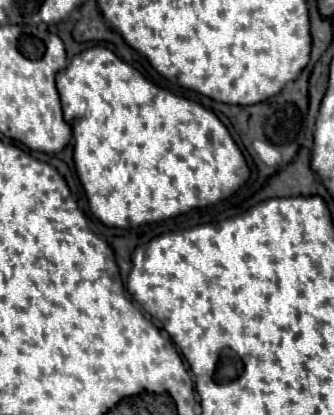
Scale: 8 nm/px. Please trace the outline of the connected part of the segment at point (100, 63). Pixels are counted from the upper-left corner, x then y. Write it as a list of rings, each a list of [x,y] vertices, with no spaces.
[[[92,47],[78,53],[64,71],[56,73],[56,87],[64,119],[74,133],[78,179],[86,191],[90,211],[108,227],[134,229],[214,205],[234,195],[250,177],[244,155],[212,111],[146,81],[106,47]]]

